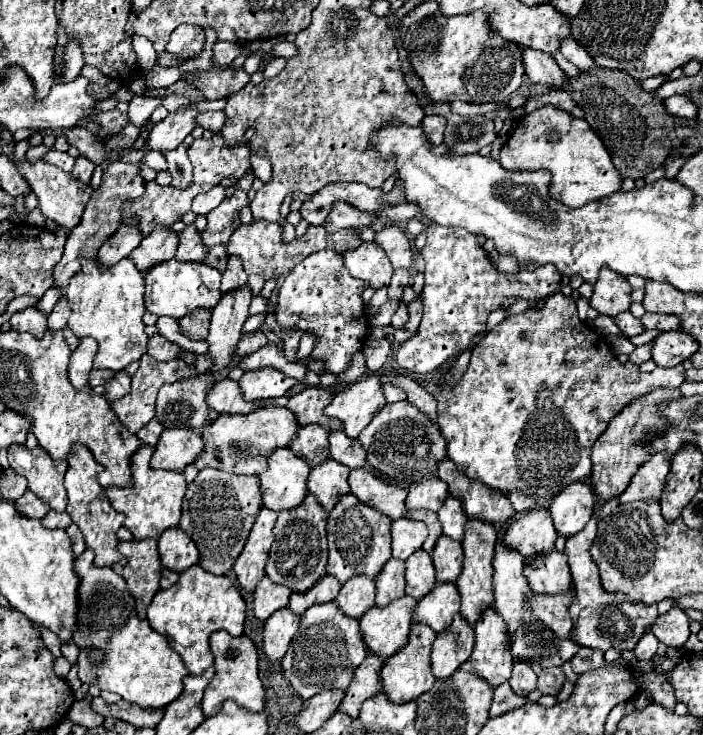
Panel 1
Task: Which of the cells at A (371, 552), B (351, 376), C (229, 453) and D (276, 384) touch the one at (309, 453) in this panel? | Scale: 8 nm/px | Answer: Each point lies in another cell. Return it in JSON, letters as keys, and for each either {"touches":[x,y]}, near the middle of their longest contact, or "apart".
{"A":"apart","B":"apart","C":{"touches":[295,436]},"D":"apart"}

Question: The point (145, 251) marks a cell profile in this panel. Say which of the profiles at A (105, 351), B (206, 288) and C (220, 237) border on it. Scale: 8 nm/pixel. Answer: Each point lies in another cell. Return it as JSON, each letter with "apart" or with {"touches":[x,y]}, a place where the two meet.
{"A":{"touches":[135,265]},"B":{"touches":[158,263]},"C":"apart"}

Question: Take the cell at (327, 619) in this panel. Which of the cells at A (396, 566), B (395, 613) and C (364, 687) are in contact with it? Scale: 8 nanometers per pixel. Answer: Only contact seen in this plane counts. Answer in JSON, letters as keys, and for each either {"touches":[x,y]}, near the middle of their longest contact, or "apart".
{"A":"apart","B":{"touches":[362,636]},"C":{"touches":[354,671]}}

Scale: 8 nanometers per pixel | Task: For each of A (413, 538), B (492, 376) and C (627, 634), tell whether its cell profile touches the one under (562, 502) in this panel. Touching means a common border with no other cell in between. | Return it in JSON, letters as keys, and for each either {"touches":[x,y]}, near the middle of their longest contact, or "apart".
{"A":"apart","B":{"touches":[567,486]},"C":{"touches":[581,528]}}

